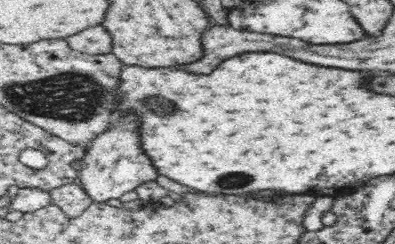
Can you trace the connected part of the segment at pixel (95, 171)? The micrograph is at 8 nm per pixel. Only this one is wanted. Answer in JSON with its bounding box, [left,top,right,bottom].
[79,117,157,203]

